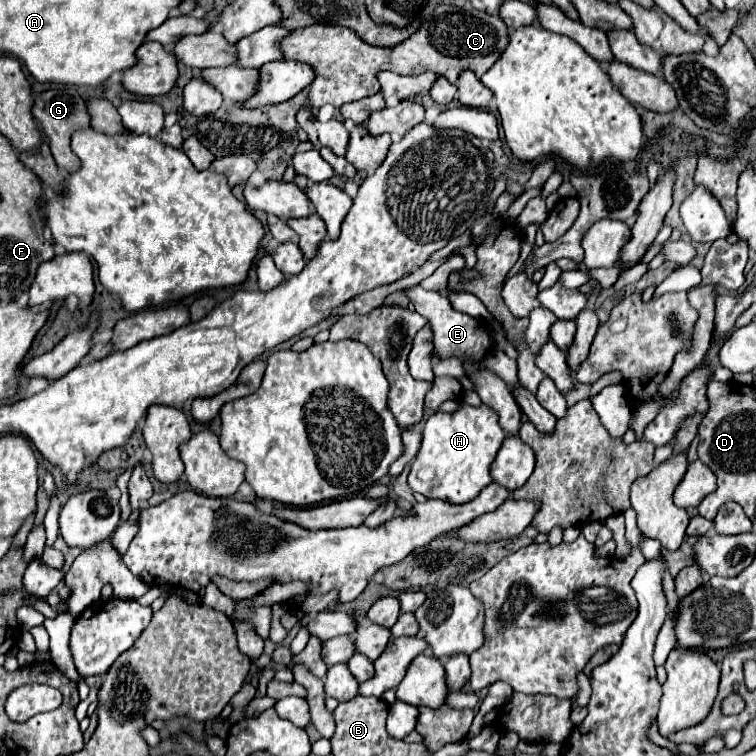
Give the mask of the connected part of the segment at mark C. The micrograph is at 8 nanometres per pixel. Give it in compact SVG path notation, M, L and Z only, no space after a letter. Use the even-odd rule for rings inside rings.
M437 6L435 14L423 22L409 40L395 48L369 46L353 30L327 24L291 30L291 34L281 38L279 48L285 60L299 60L313 68L315 80L309 86L311 108L319 108L327 102L335 108L341 108L351 100L377 94L380 91L377 74L383 70L403 76L417 76L431 70L437 76L445 76L451 84L455 84L463 70L471 70L477 78L481 78L497 62L507 44L509 28L499 16L479 12L475 8L463 10L457 6ZM437 46L443 46L443 52Z

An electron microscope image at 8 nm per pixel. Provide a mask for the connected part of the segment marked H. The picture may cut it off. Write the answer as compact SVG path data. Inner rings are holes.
M461 406L459 410L447 414L447 412L435 412L423 428L423 444L421 450L415 458L415 462L411 464L411 472L409 472L409 486L413 492L421 492L425 498L437 498L437 500L449 500L453 504L463 504L473 500L485 486L491 484L491 476L489 476L489 466L495 460L501 444L503 444L505 432L497 422L497 414L487 408L487 406Z

